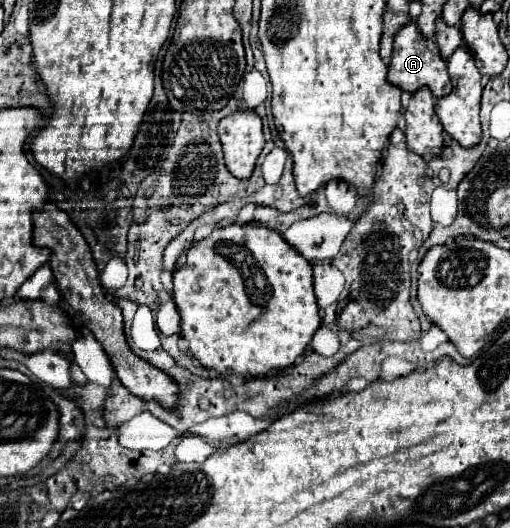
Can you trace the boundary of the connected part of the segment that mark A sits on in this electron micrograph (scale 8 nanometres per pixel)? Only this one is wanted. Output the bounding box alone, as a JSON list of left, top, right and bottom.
[388,23,452,97]

